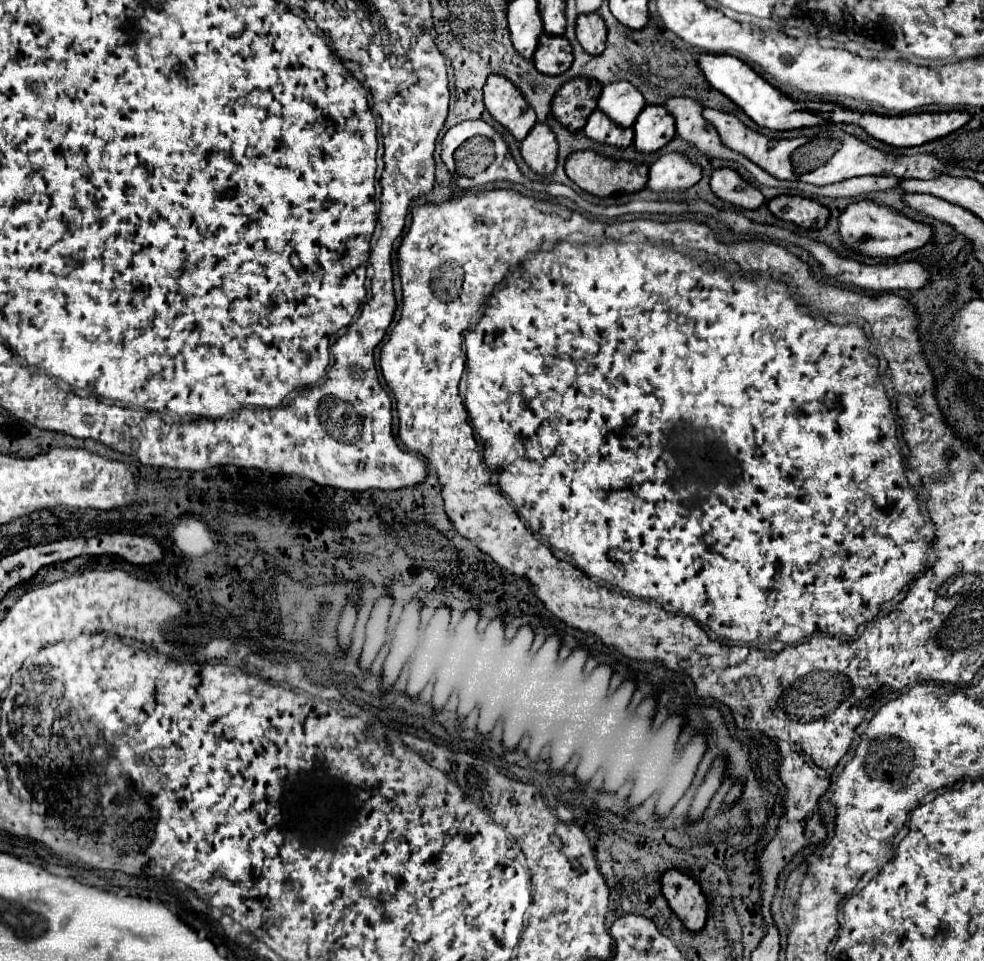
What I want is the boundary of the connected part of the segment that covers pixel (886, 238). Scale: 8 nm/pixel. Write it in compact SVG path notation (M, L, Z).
M864 199L864 201L850 203L848 209L840 215L840 235L848 247L856 247L856 251L860 251L868 257L894 259L906 251L926 245L932 239L934 229L922 221L914 221L912 217L908 217L896 209L890 209L876 201Z

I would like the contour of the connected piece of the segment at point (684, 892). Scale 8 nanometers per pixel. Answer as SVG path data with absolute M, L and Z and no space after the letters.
M670 869L662 877L662 893L670 905L670 909L682 919L688 931L700 931L706 923L706 897L700 885L688 875Z

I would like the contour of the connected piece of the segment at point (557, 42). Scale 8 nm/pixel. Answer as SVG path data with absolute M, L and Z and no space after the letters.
M542 33L540 39L538 39L538 49L534 53L534 63L536 63L536 69L540 73L546 73L546 75L560 75L566 69L570 69L570 65L572 65L572 47L570 47L568 39L564 39L564 37L546 37L546 33Z

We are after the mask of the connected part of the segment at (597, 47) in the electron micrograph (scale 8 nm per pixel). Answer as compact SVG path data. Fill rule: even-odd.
M584 13L576 23L576 37L584 51L590 55L600 55L606 47L606 25L598 13Z

